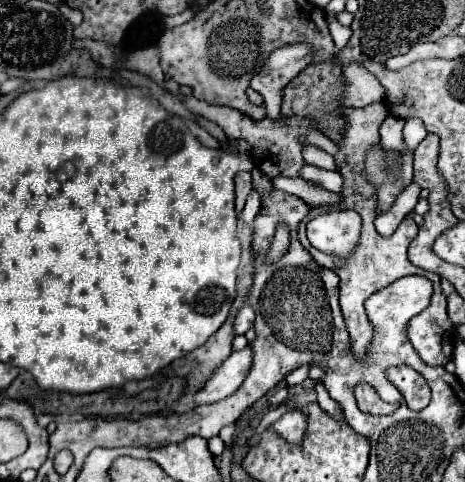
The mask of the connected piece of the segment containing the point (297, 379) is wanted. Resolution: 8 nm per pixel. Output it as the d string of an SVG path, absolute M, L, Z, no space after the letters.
M302 366L302 368L296 368L294 372L290 372L286 376L286 384L288 386L296 386L296 384L302 384L306 378L308 378L308 372L310 372L312 366Z

